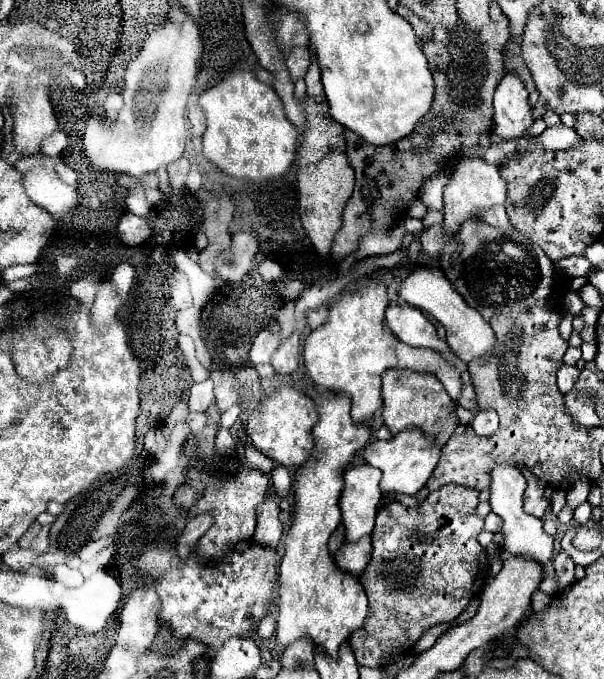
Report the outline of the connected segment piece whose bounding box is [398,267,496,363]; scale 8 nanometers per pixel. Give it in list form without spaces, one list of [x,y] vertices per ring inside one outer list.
[[[432,267],[430,269],[416,269],[408,279],[402,281],[398,293],[408,305],[432,313],[444,325],[444,329],[448,333],[446,341],[448,341],[450,349],[464,363],[470,363],[476,357],[484,357],[484,355],[492,353],[492,349],[496,345],[496,335],[494,335],[490,323],[476,309],[466,305],[466,301],[456,293],[452,283],[444,277],[444,273],[440,269],[432,269]]]

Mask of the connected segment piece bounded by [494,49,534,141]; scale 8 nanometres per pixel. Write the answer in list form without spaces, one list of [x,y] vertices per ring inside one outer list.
[[[504,49],[504,77],[494,93],[494,133],[502,139],[524,137],[524,131],[534,123],[528,91],[520,77],[508,67],[510,51]]]

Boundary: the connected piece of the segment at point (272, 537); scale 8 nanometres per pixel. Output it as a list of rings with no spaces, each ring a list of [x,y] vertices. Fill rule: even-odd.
[[[268,493],[268,497],[260,503],[257,508],[257,528],[253,538],[260,545],[270,545],[276,547],[280,537],[282,537],[282,523],[278,519],[280,507],[278,507],[278,497]]]

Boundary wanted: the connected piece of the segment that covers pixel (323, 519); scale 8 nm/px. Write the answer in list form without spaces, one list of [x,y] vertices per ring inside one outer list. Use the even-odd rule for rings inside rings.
[[[314,391],[312,399],[316,401],[320,421],[314,427],[314,439],[316,439],[316,451],[310,461],[306,461],[298,473],[296,473],[296,511],[290,525],[290,531],[286,535],[286,553],[280,563],[280,601],[278,601],[278,627],[276,627],[276,641],[282,647],[288,647],[296,639],[310,637],[318,647],[322,647],[332,659],[338,659],[340,645],[358,629],[362,627],[366,615],[368,615],[368,601],[364,587],[358,583],[356,577],[342,573],[336,569],[330,553],[328,553],[328,537],[340,523],[340,507],[338,497],[342,491],[342,467],[352,461],[354,453],[362,449],[370,439],[370,429],[366,425],[358,425],[350,417],[350,399],[346,395],[334,395],[334,393],[322,393]]]

